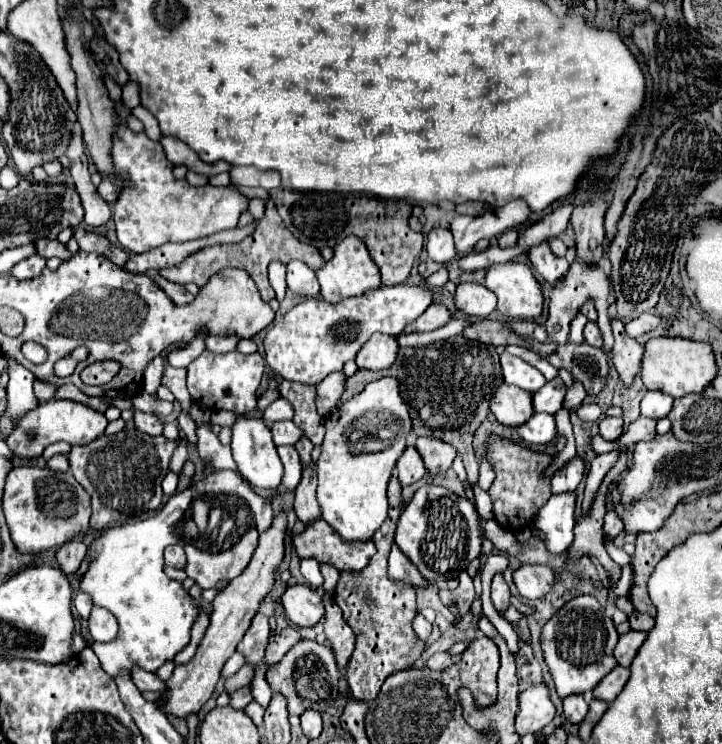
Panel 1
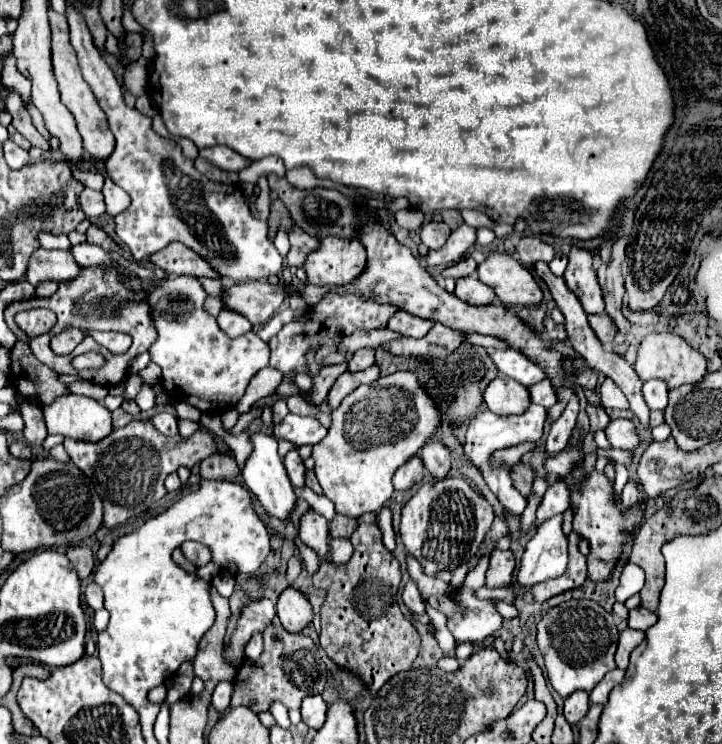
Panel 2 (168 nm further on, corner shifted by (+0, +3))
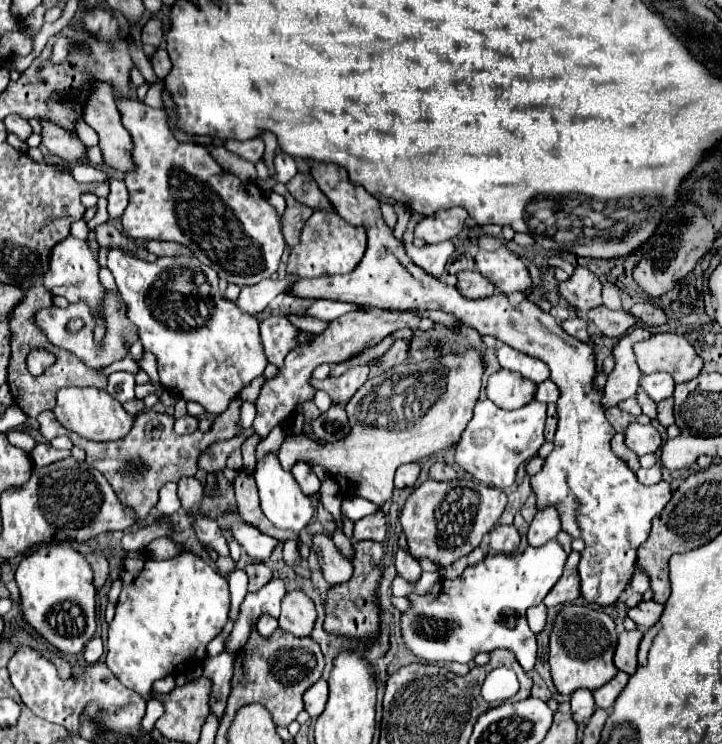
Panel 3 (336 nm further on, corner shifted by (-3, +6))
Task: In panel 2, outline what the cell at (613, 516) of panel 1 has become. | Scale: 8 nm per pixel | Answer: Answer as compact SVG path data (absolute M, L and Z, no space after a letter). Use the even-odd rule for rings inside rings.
M628 482L624 486L624 492L622 492L622 506L624 508L632 508L638 500L640 500L640 490L638 490L636 482Z

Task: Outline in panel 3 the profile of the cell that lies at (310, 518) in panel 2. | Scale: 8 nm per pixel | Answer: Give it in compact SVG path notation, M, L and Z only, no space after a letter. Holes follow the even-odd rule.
M315 535L313 537L313 551L319 555L319 565L321 565L323 577L331 587L341 585L343 581L351 579L351 573L353 573L351 559L345 559L337 551L335 543L329 537Z

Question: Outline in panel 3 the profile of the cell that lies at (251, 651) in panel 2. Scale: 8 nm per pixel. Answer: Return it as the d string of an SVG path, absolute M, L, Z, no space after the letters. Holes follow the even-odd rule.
M267 613L261 615L259 621L257 621L257 629L259 629L259 633L263 633L263 637L271 635L277 627L279 627L279 625L277 625L277 619L271 617L271 615L267 615Z

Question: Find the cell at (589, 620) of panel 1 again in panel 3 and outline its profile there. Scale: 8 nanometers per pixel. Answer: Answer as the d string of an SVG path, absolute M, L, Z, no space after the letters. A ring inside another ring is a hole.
M565 605L555 619L549 641L549 665L557 691L561 695L571 695L579 687L595 691L609 683L617 673L613 665L615 645L617 631L609 615L589 609L587 605Z

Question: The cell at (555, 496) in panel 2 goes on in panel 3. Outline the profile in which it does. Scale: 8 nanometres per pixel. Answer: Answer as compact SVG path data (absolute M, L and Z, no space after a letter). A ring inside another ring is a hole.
M543 509L543 511L537 511L531 527L529 527L529 533L527 533L527 541L531 547L541 547L545 545L547 541L555 539L557 533L561 531L561 525L559 525L559 513L555 513L555 509Z

